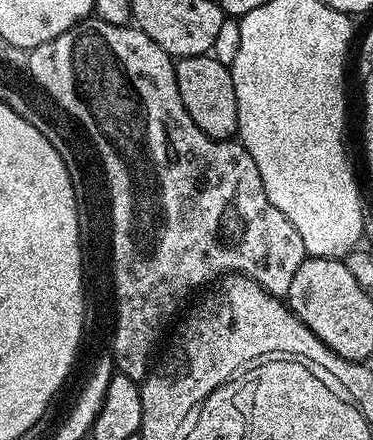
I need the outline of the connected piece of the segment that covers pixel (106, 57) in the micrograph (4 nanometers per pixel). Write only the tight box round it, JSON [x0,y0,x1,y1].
[29,19,307,383]

